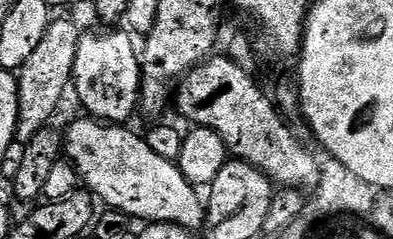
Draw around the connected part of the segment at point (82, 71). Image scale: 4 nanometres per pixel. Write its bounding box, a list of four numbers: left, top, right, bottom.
[71,27,142,125]

